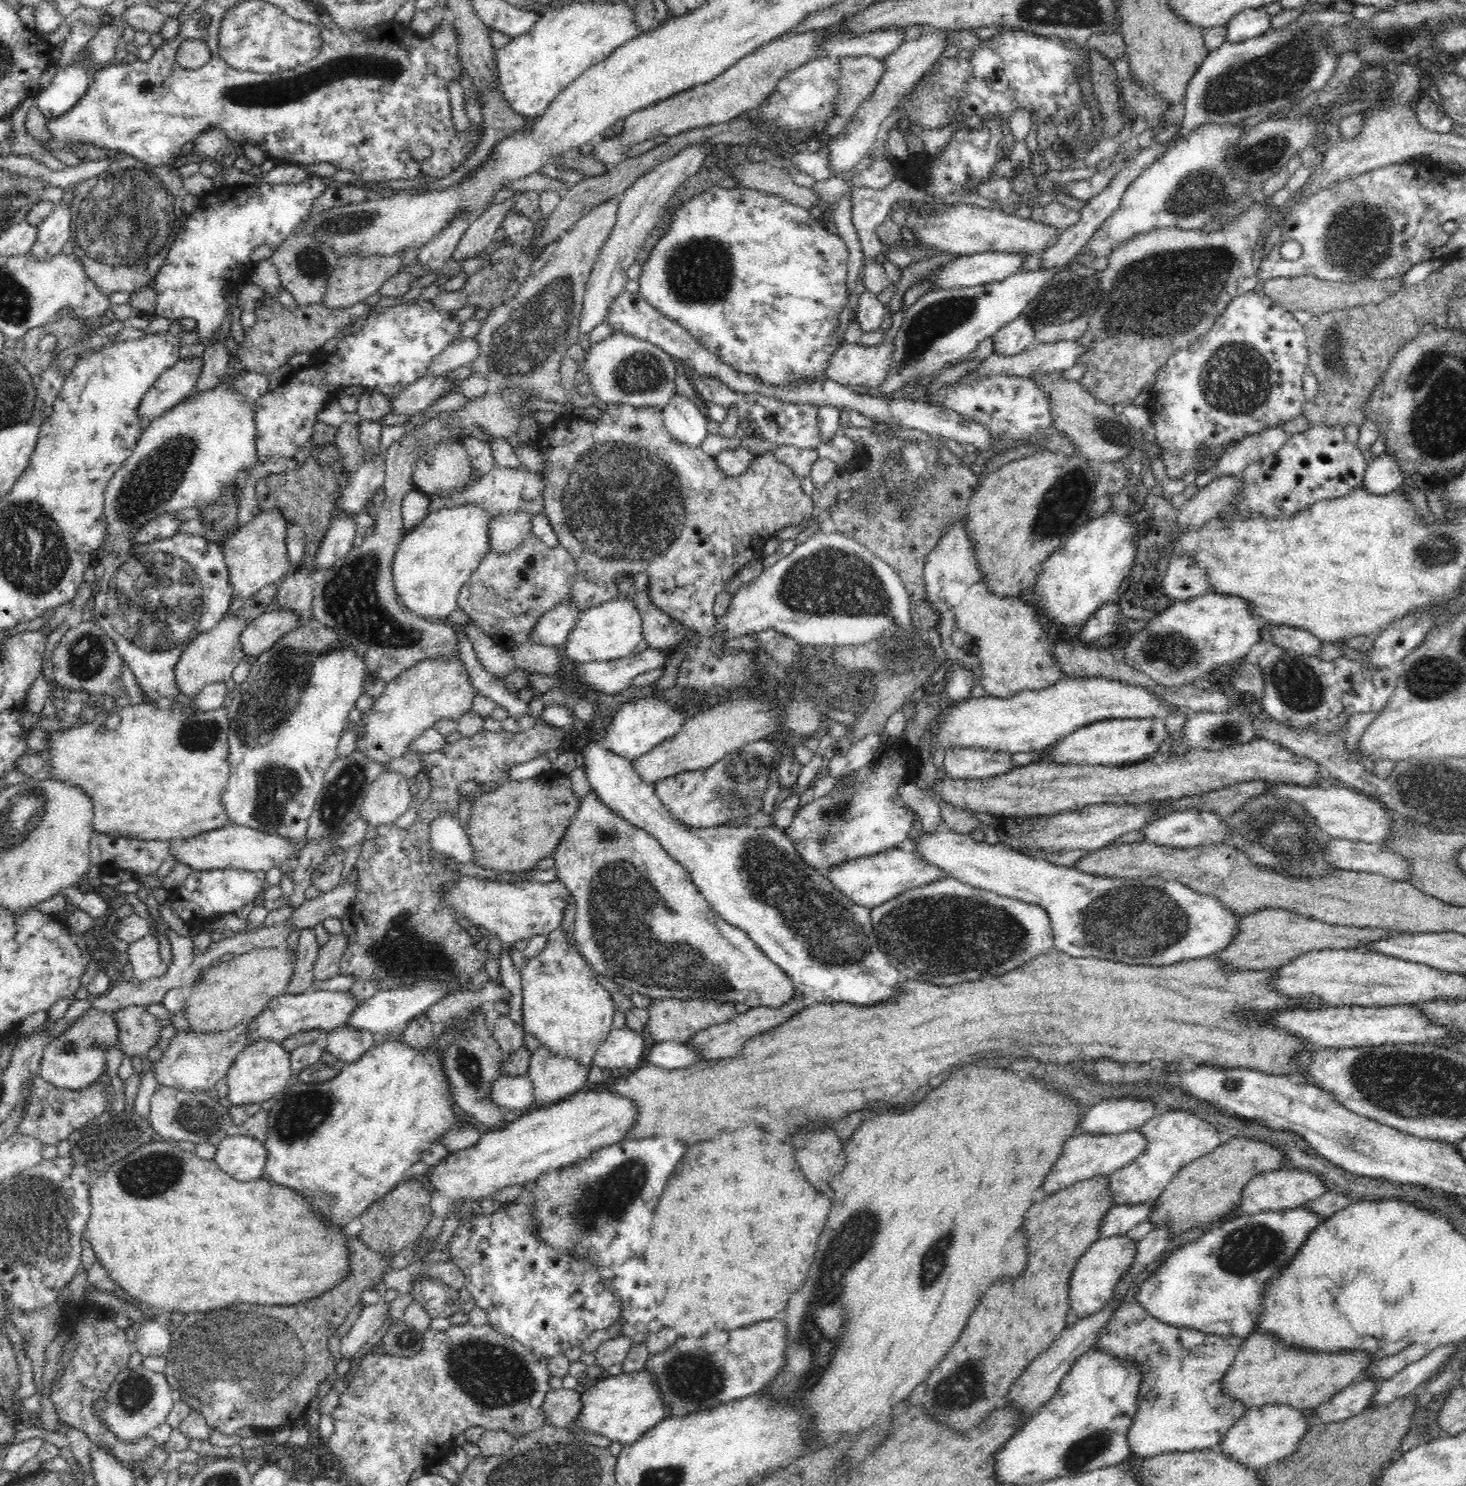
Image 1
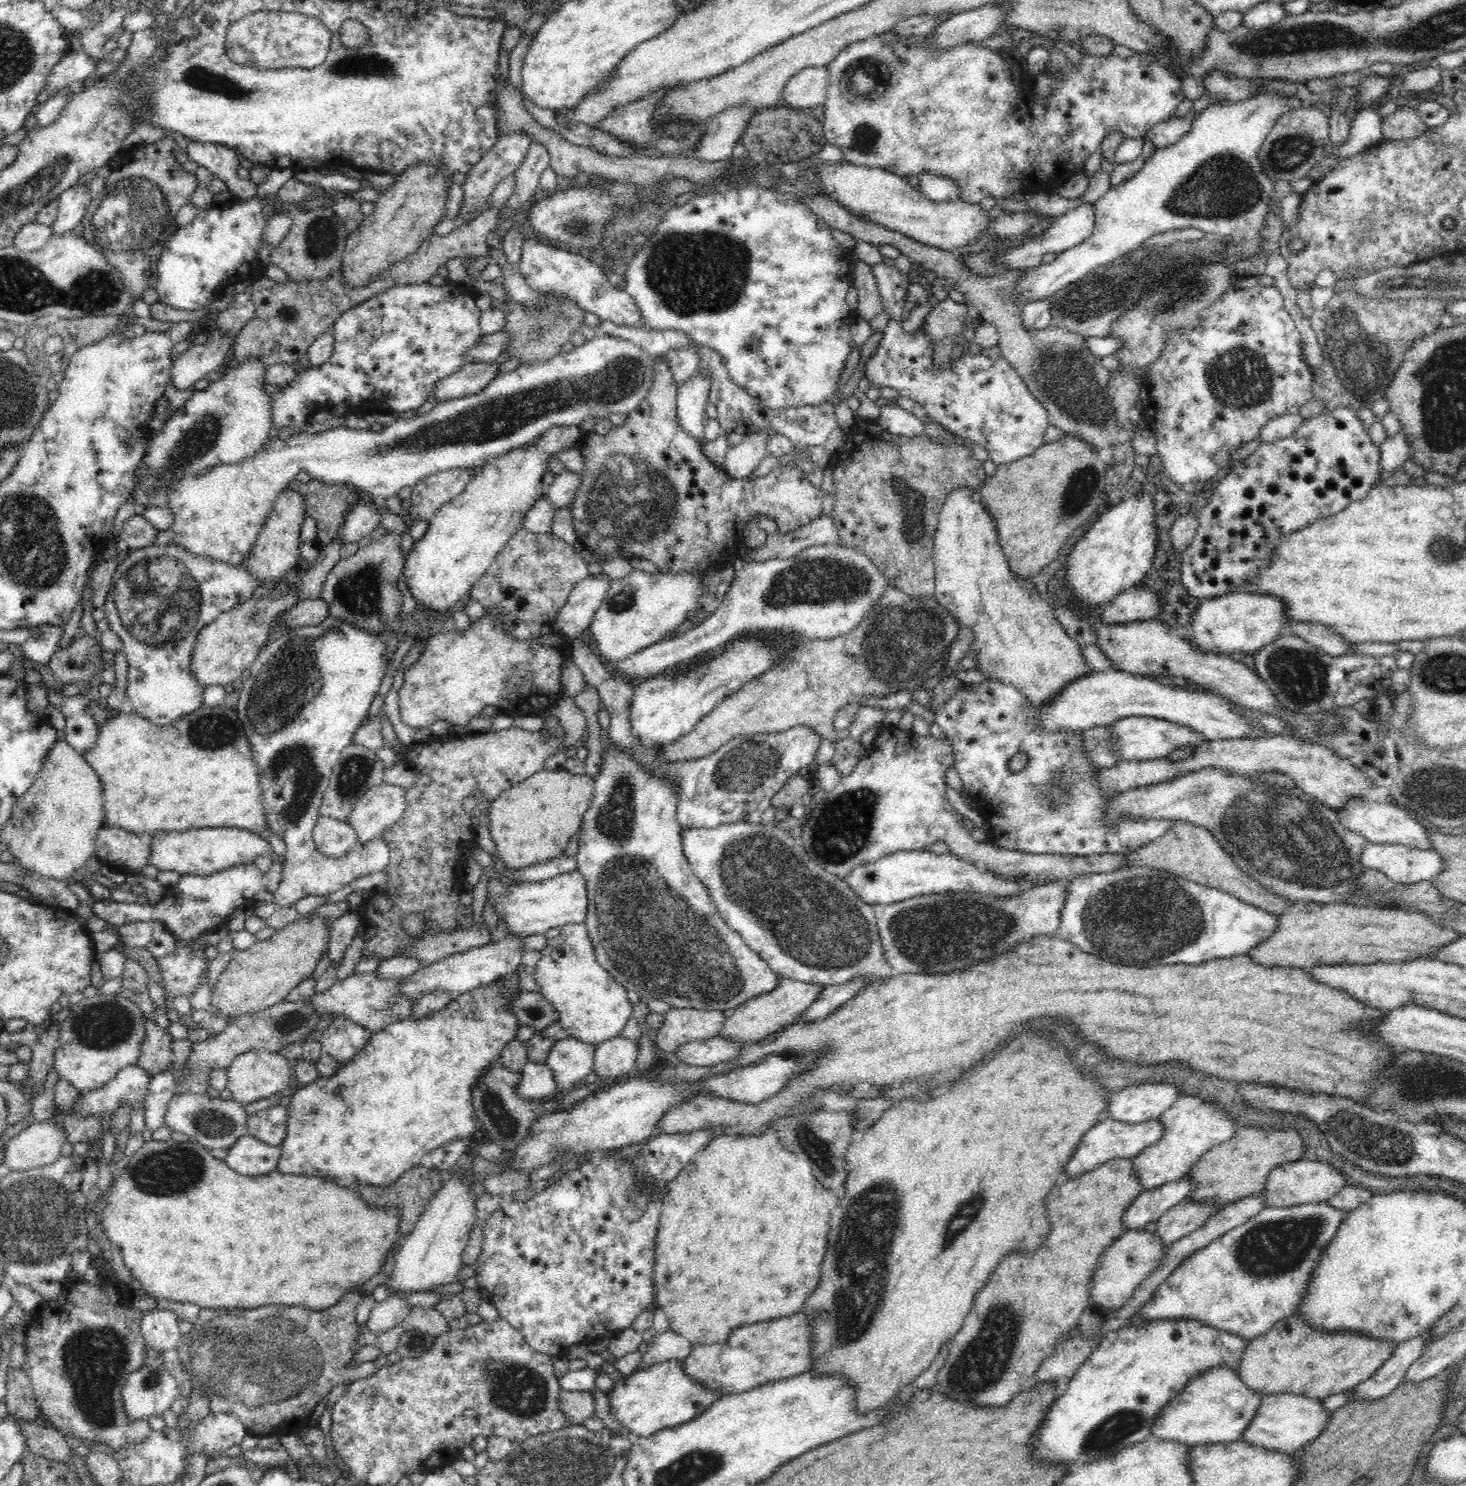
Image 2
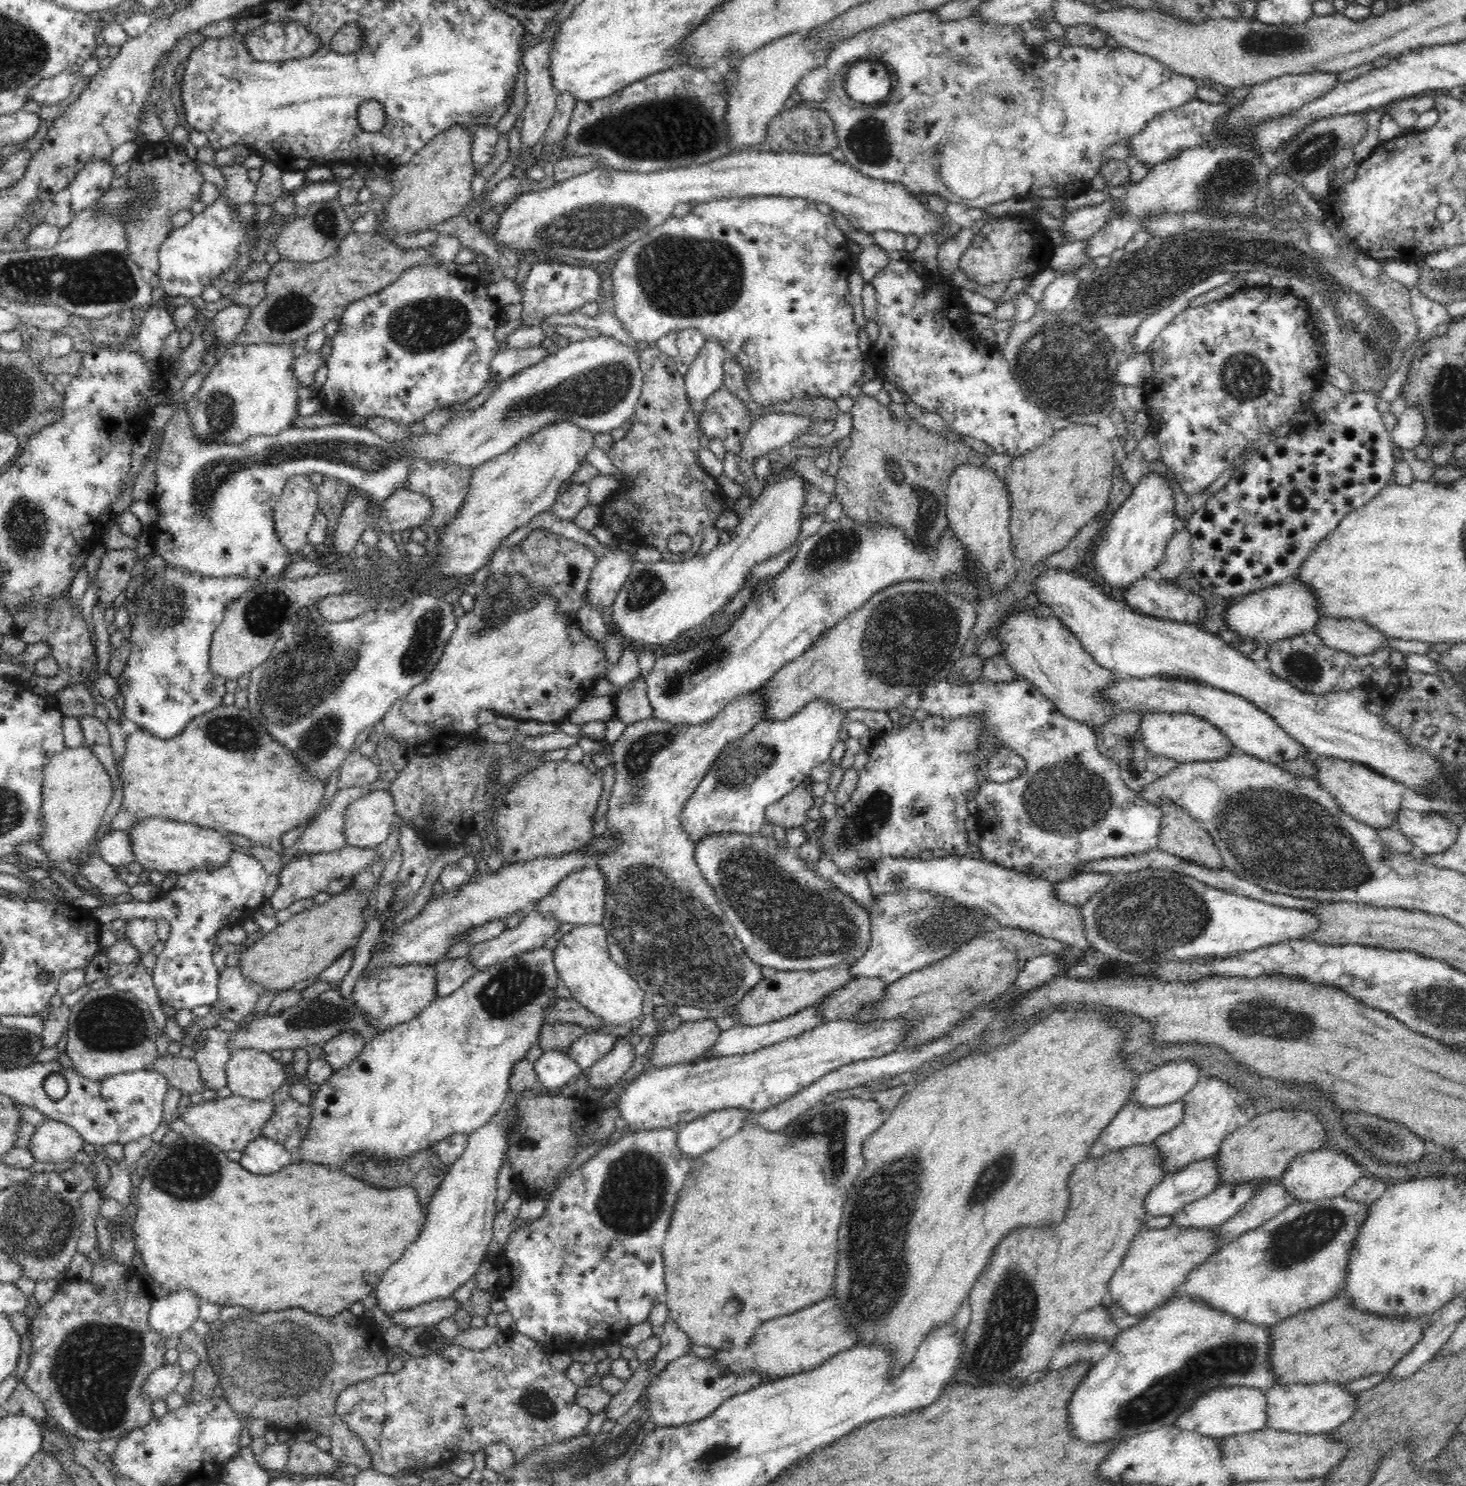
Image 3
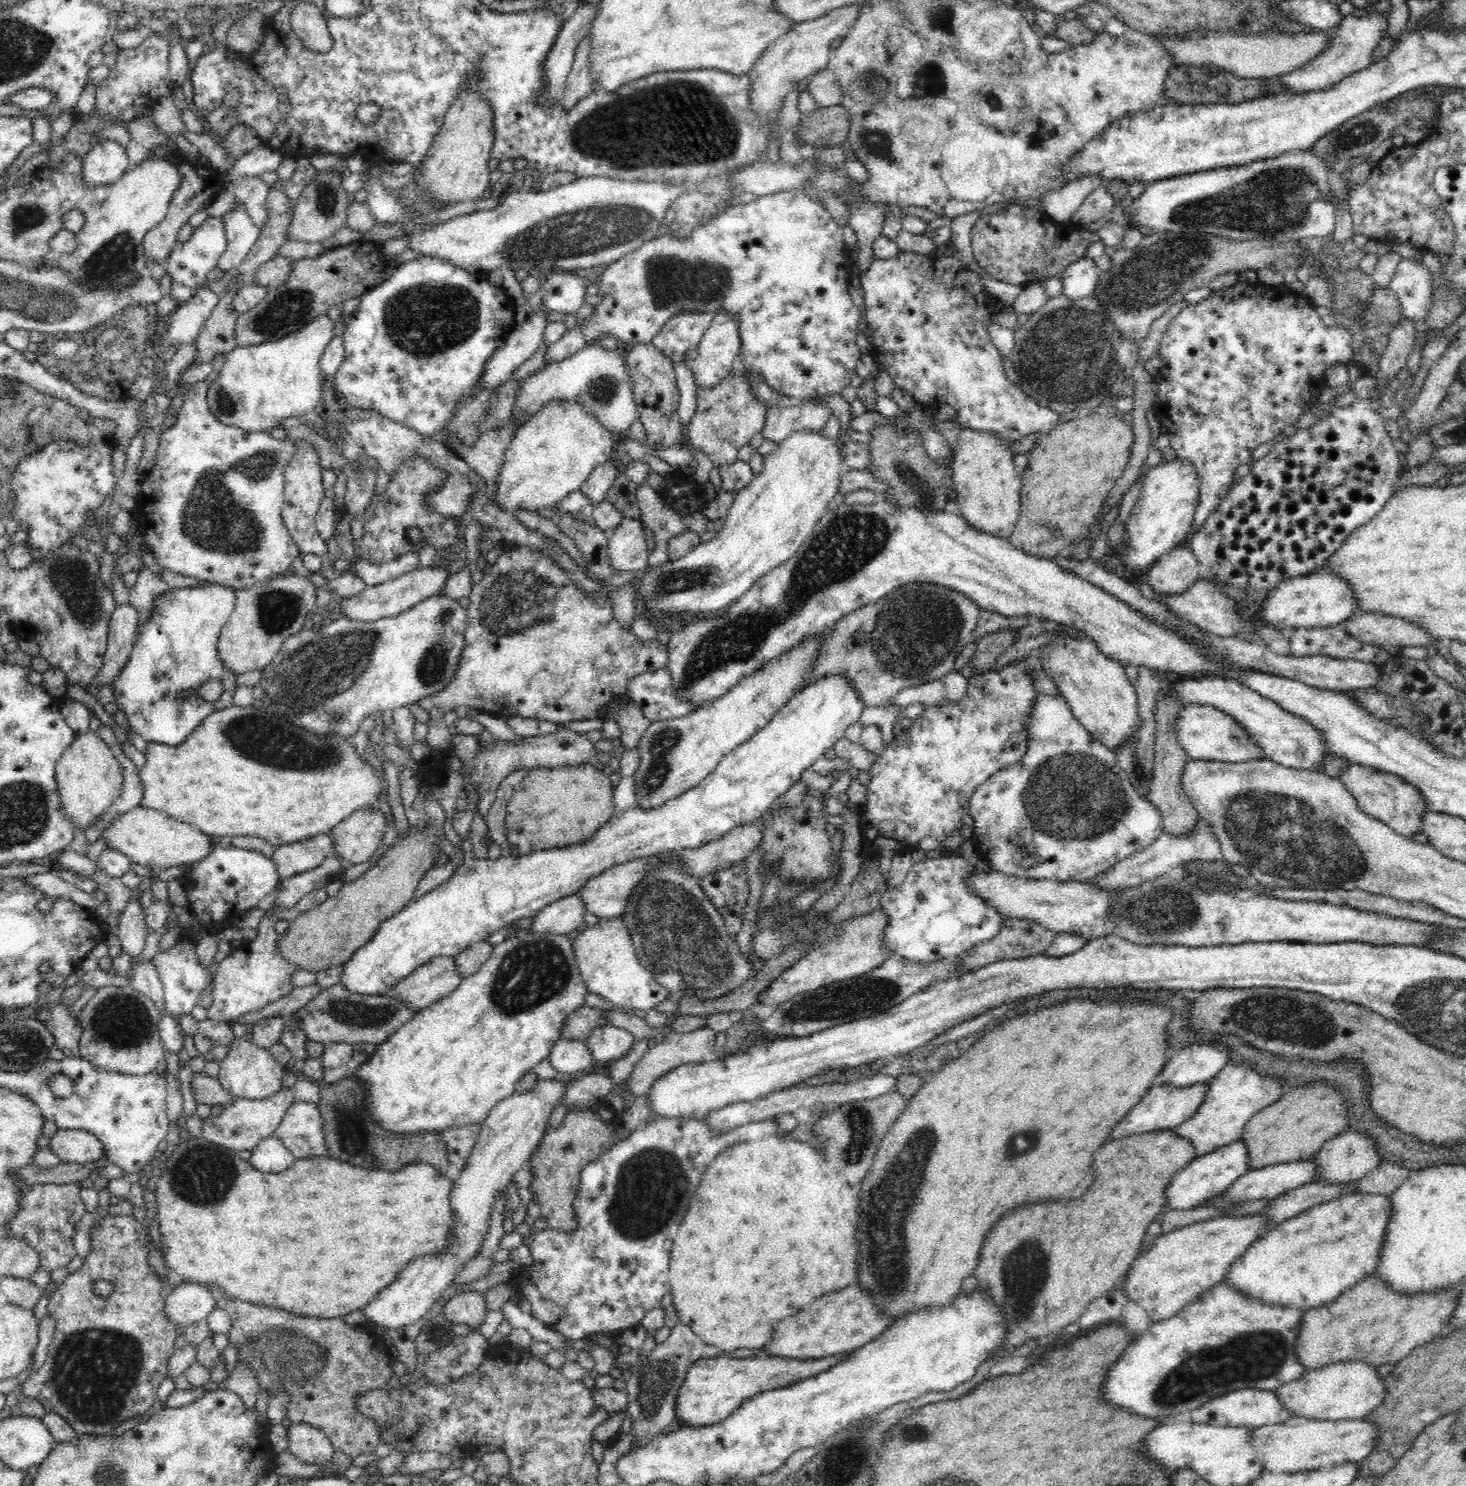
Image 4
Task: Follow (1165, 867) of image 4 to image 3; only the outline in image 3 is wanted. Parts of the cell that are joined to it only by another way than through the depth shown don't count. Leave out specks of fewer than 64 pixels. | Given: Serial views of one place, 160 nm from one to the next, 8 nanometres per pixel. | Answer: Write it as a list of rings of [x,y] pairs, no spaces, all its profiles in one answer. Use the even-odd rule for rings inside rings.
[[[1085,873],[1068,880],[1053,883],[1056,898],[1064,904],[1083,905],[1092,895],[1101,891],[1114,875]]]

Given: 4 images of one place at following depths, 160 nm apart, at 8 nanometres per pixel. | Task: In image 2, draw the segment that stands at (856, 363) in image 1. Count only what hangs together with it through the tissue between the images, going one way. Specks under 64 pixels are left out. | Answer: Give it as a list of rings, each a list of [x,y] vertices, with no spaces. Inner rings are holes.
[[[884,263],[874,265],[872,268],[872,275],[876,277],[876,285],[879,289],[879,294],[882,298],[882,303],[884,304],[884,311],[887,311],[890,315],[888,326],[885,328],[884,336],[882,340],[879,342],[878,347],[874,352],[870,354],[870,359],[865,363],[864,377],[867,378],[875,388],[884,388],[890,387],[892,389],[896,389],[898,393],[900,393],[900,397],[904,397],[906,399],[910,399],[920,406],[924,407],[927,415],[930,418],[941,425],[943,425],[947,430],[960,435],[961,437],[968,438],[971,442],[980,444],[980,446],[984,446],[992,459],[992,462],[996,465],[1002,465],[1006,463],[1011,463],[1012,461],[1018,460],[1023,456],[1031,455],[1039,446],[1042,446],[1044,443],[1044,435],[1046,432],[1046,428],[1049,426],[1049,416],[1048,411],[1046,411],[1046,407],[1043,404],[1040,404],[1036,398],[1030,393],[1030,390],[1027,388],[1027,385],[1024,383],[1024,380],[1020,378],[1020,375],[1012,368],[1012,365],[1006,360],[1004,357],[1000,356],[997,358],[989,358],[985,357],[981,354],[973,355],[962,355],[960,358],[955,360],[952,364],[949,362],[949,367],[944,369],[943,371],[935,370],[932,371],[932,352],[934,348],[931,348],[931,342],[927,339],[928,334],[922,333],[922,328],[920,330],[916,330],[914,333],[904,333],[904,329],[902,329],[902,312],[904,312],[904,305],[906,303],[906,296],[908,296],[908,286],[911,286],[912,282],[910,278],[906,275],[902,275],[900,271],[896,269],[896,266],[886,266]]]

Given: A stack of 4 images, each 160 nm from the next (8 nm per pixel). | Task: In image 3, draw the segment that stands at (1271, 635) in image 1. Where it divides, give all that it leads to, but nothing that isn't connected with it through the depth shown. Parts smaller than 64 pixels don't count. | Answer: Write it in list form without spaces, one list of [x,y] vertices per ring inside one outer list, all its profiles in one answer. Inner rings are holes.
[[[1322,617],[1313,631],[1326,646],[1354,656],[1374,652],[1390,639],[1363,620]]]

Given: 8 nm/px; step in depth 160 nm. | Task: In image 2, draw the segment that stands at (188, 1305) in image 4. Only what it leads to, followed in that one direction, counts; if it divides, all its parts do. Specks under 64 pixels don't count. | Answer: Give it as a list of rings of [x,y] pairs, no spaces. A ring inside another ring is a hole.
[[[156,1308],[144,1312],[140,1330],[146,1347],[154,1351],[170,1351],[179,1343],[179,1318],[168,1308]]]

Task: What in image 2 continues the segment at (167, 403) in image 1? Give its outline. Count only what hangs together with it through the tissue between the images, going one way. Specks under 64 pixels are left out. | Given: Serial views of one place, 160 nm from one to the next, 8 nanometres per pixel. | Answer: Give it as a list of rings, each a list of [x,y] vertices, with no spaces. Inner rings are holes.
[[[218,327],[208,334],[208,341],[202,344],[191,343],[189,349],[175,357],[170,380],[180,391],[193,391],[194,384],[208,374],[221,370],[226,352],[235,341],[224,335]]]

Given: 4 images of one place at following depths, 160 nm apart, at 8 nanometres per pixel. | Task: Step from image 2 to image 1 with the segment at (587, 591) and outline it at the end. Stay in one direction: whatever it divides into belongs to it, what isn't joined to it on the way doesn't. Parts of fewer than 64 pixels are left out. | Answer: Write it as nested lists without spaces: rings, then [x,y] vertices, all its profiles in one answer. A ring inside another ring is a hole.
[[[566,598],[539,618],[529,634],[530,642],[544,646],[562,646],[581,612],[571,602],[571,598]]]

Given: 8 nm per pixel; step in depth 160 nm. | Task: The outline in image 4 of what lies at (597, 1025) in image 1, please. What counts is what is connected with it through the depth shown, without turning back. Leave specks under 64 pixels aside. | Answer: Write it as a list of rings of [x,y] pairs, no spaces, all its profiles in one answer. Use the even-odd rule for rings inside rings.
[[[621,916],[600,919],[592,927],[581,928],[581,933],[573,940],[580,976],[586,983],[588,992],[606,998],[612,1008],[648,1012],[659,1002],[664,1002],[670,992],[638,962],[630,932],[620,918]]]

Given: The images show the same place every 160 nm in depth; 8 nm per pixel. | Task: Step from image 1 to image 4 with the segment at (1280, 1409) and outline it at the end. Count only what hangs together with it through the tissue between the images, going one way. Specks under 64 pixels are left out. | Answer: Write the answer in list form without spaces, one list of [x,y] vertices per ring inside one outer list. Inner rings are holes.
[[[1348,1360],[1328,1364],[1316,1370],[1305,1370],[1299,1379],[1274,1390],[1275,1395],[1291,1416],[1305,1416],[1312,1420],[1363,1418],[1383,1403],[1385,1378],[1378,1377],[1377,1367],[1359,1360]]]

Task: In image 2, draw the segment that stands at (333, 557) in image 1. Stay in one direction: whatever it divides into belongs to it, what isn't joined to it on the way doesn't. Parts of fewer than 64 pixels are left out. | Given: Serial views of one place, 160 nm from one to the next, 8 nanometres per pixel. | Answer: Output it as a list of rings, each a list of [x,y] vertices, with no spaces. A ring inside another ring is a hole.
[[[358,502],[354,505],[348,513],[344,515],[343,526],[339,532],[339,537],[342,539],[343,544],[352,544],[354,542],[359,542],[361,538],[369,537],[370,534],[377,528],[378,524],[381,523],[381,516],[379,515],[382,511],[389,511],[384,503],[375,504],[366,504]]]

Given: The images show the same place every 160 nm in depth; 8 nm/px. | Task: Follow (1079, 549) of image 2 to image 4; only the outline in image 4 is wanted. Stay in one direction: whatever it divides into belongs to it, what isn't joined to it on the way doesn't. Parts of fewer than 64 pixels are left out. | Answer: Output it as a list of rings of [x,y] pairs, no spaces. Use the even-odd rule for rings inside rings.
[[[1175,459],[1149,469],[1137,502],[1125,521],[1125,531],[1130,538],[1128,542],[1122,542],[1117,551],[1123,566],[1132,573],[1137,572],[1138,568],[1150,566],[1180,544],[1194,529],[1193,518],[1199,496],[1199,476],[1191,462]]]

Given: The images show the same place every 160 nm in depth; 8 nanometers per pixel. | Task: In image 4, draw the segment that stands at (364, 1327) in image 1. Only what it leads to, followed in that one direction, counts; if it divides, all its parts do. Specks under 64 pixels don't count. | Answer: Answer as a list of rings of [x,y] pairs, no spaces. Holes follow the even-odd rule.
[[[466,1291],[452,1296],[444,1305],[439,1316],[445,1317],[449,1324],[464,1323],[478,1329],[489,1310],[485,1308],[485,1294]]]

